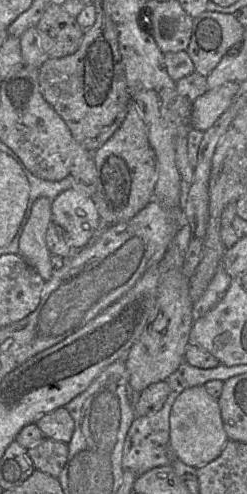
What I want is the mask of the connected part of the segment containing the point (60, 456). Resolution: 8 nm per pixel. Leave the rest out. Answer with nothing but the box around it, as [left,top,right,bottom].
[27,439,68,478]

